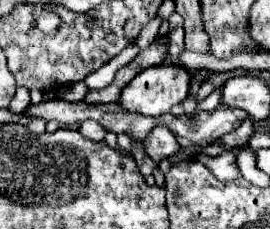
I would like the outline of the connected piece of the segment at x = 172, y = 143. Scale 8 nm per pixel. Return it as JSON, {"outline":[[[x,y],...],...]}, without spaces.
{"outline":[[[155,127],[155,129],[147,135],[147,139],[143,139],[143,145],[145,145],[147,155],[149,155],[155,163],[159,163],[159,161],[165,159],[165,157],[175,155],[175,153],[181,149],[179,143],[177,143],[177,139],[175,139],[175,135],[171,135],[171,131],[169,131],[167,127]]]}

